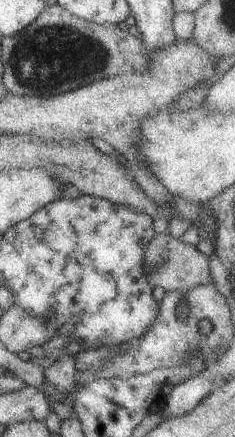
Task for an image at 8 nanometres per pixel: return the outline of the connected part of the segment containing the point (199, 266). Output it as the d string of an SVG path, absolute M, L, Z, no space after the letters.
M157 233L145 246L144 266L152 270L152 274L146 275L151 287L161 286L166 292L179 290L188 292L198 285L210 285L213 283L210 273L209 256L200 253L196 246L184 243L180 237L174 238L167 233Z

